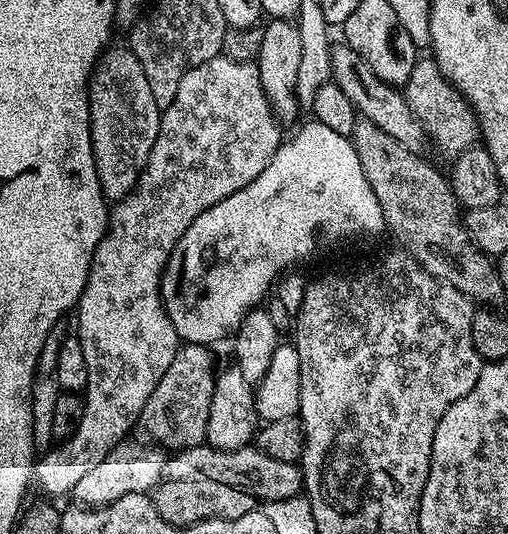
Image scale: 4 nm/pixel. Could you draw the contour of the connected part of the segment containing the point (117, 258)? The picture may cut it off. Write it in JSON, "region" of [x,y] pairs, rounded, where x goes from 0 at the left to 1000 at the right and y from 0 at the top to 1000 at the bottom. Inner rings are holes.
{"region":[[[429,107],[390,125],[372,127],[352,152],[352,174],[344,174],[344,189],[337,189],[337,197],[329,197],[317,210],[313,249],[305,257],[305,272],[289,294],[285,315],[278,320],[274,339],[262,348],[254,363],[244,365],[244,369],[220,382],[215,397],[215,425],[207,431],[205,444],[201,444],[187,466],[183,487],[179,489],[179,504],[171,519],[171,534],[163,541],[163,549],[156,556],[148,577],[148,592],[152,590],[148,631],[163,646],[163,670],[171,674],[171,684],[167,685],[171,713],[167,715],[167,730],[163,734],[159,785],[152,790],[152,801],[134,822],[118,824],[110,831],[114,837],[98,835],[94,839],[98,845],[83,860],[79,854],[67,865],[63,903],[69,906],[69,912],[73,904],[75,916],[85,925],[134,929],[148,916],[148,908],[156,908],[159,895],[185,871],[195,871],[195,863],[203,863],[203,856],[211,856],[211,848],[226,843],[252,816],[246,813],[260,800],[266,800],[266,794],[276,787],[281,758],[289,758],[289,743],[297,743],[297,734],[305,730],[305,721],[313,721],[315,710],[321,708],[321,699],[329,699],[329,691],[337,685],[337,676],[344,676],[344,661],[352,654],[352,637],[344,624],[344,612],[337,609],[337,594],[329,594],[325,567],[317,562],[317,515],[325,507],[325,493],[333,487],[333,476],[344,466],[352,444],[360,444],[360,436],[368,436],[368,429],[376,429],[376,414],[384,414],[384,406],[392,406],[392,399],[415,391],[415,384],[439,376],[439,369],[455,369],[455,361],[478,354],[494,339],[502,339],[502,331],[510,331],[510,324],[518,324],[518,316],[526,316],[533,294],[541,294],[541,287],[555,272],[557,251],[553,253],[553,243],[557,243],[555,232],[537,215],[533,197],[526,189],[526,174],[518,174],[514,139],[504,116],[472,118],[470,114]]]}

